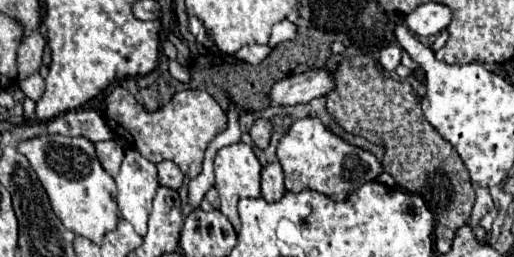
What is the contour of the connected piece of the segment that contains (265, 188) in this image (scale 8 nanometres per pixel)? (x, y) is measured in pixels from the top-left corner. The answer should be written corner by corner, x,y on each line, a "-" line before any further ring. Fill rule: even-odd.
278,161
268,163
262,169
262,197
266,201
278,201
286,193
284,189
284,175

